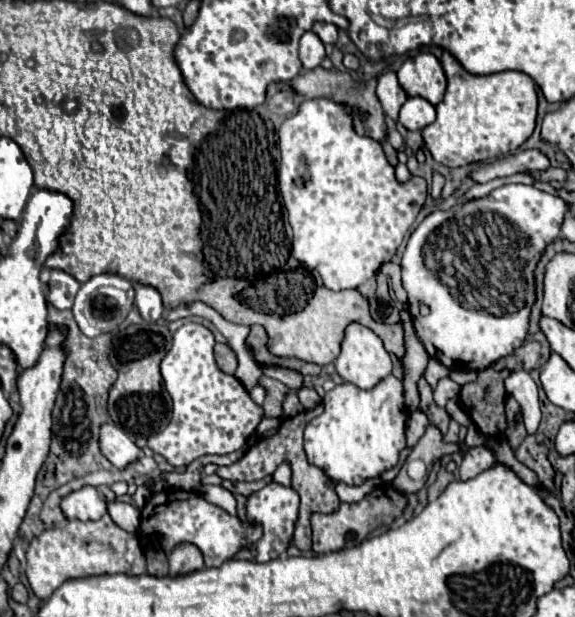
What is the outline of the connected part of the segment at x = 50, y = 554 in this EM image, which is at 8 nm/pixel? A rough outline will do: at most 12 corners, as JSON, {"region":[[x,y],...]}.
{"region":[[109,514],[43,530],[27,579],[47,600],[69,578],[143,574],[141,540]]}

